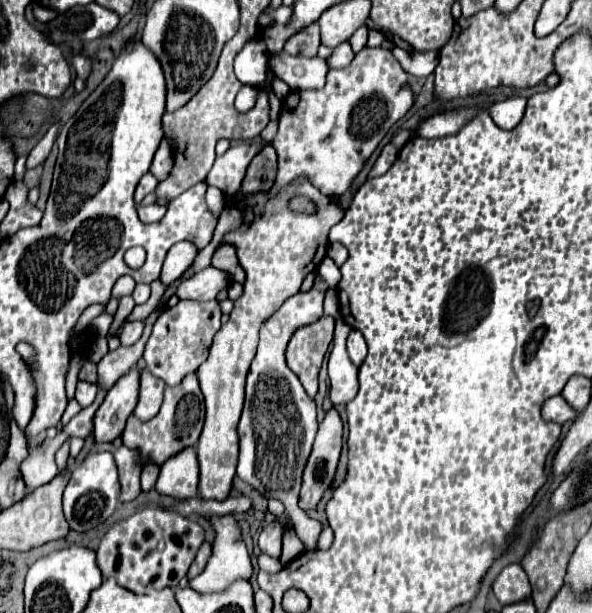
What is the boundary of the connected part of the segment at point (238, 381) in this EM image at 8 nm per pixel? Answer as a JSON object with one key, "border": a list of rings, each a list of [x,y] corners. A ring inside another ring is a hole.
{"border":[[[238,143],[238,145],[232,145],[224,155],[216,157],[210,173],[206,175],[206,183],[212,185],[212,187],[218,187],[224,193],[226,205],[232,205],[232,207],[242,211],[242,225],[238,229],[226,233],[222,237],[220,245],[232,245],[236,249],[238,261],[240,261],[242,269],[246,271],[246,281],[242,283],[244,293],[234,301],[234,309],[230,313],[228,323],[222,325],[220,331],[214,335],[214,343],[210,347],[210,355],[196,371],[198,381],[200,381],[200,389],[202,389],[202,395],[204,395],[204,403],[206,403],[206,421],[204,421],[204,429],[202,429],[198,447],[196,447],[198,461],[202,463],[202,467],[200,467],[200,483],[198,483],[198,495],[202,499],[224,501],[232,489],[232,477],[234,477],[236,461],[238,461],[238,433],[236,433],[236,427],[238,427],[238,421],[240,421],[242,405],[244,405],[244,383],[246,383],[246,373],[248,373],[250,361],[252,361],[252,357],[256,353],[260,325],[282,307],[286,297],[292,297],[294,293],[300,291],[300,285],[302,285],[304,277],[310,271],[314,271],[318,267],[318,263],[326,257],[330,227],[336,225],[344,217],[344,209],[340,207],[338,199],[330,199],[330,197],[322,195],[312,183],[302,183],[302,185],[288,183],[288,185],[284,185],[278,191],[276,197],[270,197],[268,191],[258,191],[258,193],[252,193],[252,195],[240,195],[240,185],[242,185],[242,179],[246,175],[246,167],[250,165],[252,157],[256,157],[260,151],[262,151],[262,145],[258,145],[258,143]],[[292,195],[306,195],[306,197],[310,197],[318,205],[318,211],[312,213],[312,215],[300,215],[300,213],[296,215],[296,213],[292,213],[288,209],[288,199]]]}

